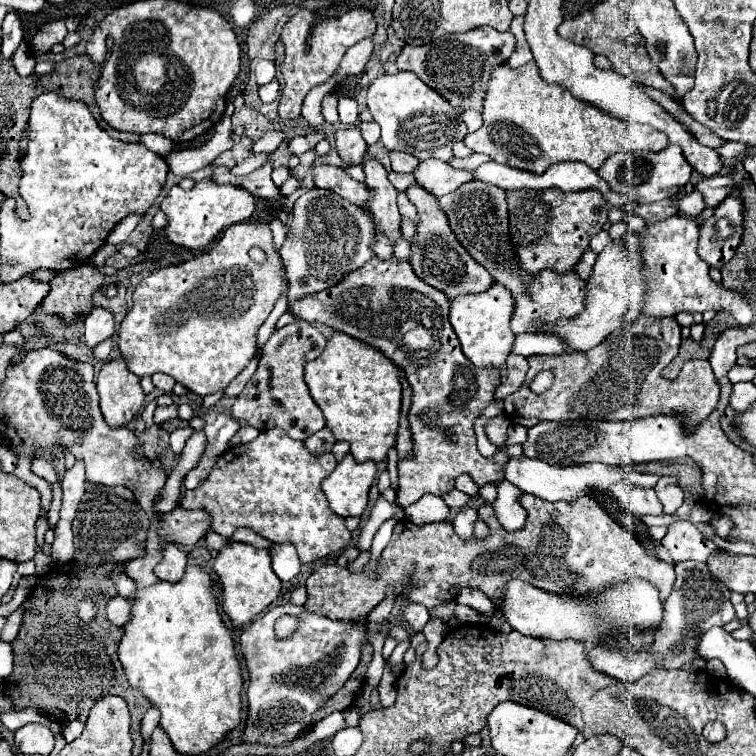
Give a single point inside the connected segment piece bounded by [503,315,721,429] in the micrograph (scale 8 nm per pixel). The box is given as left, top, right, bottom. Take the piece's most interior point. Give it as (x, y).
(619, 380)

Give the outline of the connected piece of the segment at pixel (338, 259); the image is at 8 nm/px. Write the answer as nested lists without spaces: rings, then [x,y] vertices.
[[[313,187],[307,193],[303,193],[295,201],[291,227],[281,247],[287,277],[291,283],[287,293],[289,307],[295,301],[303,299],[305,295],[331,289],[345,275],[363,267],[363,263],[367,263],[375,255],[373,245],[375,245],[375,225],[373,217],[365,209],[355,207],[347,203],[343,197],[331,191],[323,191],[319,187]]]

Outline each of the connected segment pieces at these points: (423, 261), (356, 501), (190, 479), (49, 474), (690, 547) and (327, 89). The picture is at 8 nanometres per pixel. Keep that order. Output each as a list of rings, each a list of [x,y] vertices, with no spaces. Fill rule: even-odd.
[[[411,185],[405,193],[407,193],[409,201],[417,207],[419,219],[421,219],[421,223],[417,227],[417,241],[411,245],[411,249],[413,249],[411,267],[413,267],[415,275],[419,275],[419,279],[425,281],[427,285],[445,293],[445,297],[449,301],[453,301],[455,297],[461,297],[461,295],[469,295],[469,293],[477,295],[477,293],[483,293],[483,287],[491,287],[495,283],[495,279],[455,239],[453,231],[449,229],[447,217],[443,217],[443,211],[439,211],[437,197],[433,197],[429,191],[425,191],[419,185]]]
[[[347,455],[341,463],[337,463],[335,471],[327,479],[323,479],[321,489],[337,515],[359,517],[367,507],[369,487],[373,479],[375,479],[373,461],[357,463],[351,455]]]
[[[205,413],[201,415],[205,419],[205,435],[207,435],[207,447],[205,453],[201,457],[201,461],[197,463],[197,467],[193,467],[187,475],[185,475],[185,489],[197,489],[207,475],[211,473],[211,469],[215,467],[217,459],[227,451],[229,447],[229,439],[239,431],[239,423],[235,423],[235,419],[231,419],[231,415],[225,413]]]
[[[35,457],[35,461],[32,462],[32,471],[37,476],[45,479],[49,483],[53,484],[58,480],[57,472],[51,463],[47,463],[42,457]]]
[[[686,498],[683,505],[675,513],[675,521],[669,525],[667,535],[661,539],[661,545],[669,551],[673,561],[705,561],[711,551],[717,549],[713,541],[709,541],[687,517],[692,510],[695,501]]]
[[[331,79],[331,81],[321,83],[319,87],[315,87],[315,89],[309,91],[309,95],[307,95],[305,103],[303,103],[303,111],[301,111],[301,115],[307,119],[309,127],[321,129],[321,127],[325,125],[325,119],[323,119],[323,115],[321,115],[321,99],[323,99],[327,93],[331,93],[333,87],[335,87],[335,81]]]

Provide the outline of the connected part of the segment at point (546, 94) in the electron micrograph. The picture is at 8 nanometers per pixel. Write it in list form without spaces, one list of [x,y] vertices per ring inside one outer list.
[[[535,61],[517,69],[507,63],[491,71],[489,89],[483,101],[483,125],[467,135],[465,145],[475,153],[485,153],[493,161],[543,173],[549,165],[561,161],[583,161],[599,169],[603,161],[619,151],[661,151],[667,147],[667,135],[639,123],[625,123],[603,109],[581,101],[561,83],[547,83],[539,75]]]

